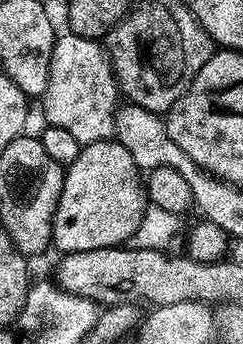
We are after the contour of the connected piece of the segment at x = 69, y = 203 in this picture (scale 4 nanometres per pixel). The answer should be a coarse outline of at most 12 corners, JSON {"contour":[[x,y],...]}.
{"contour":[[117,139],[65,170],[53,248],[129,242],[147,208],[143,174]]}

